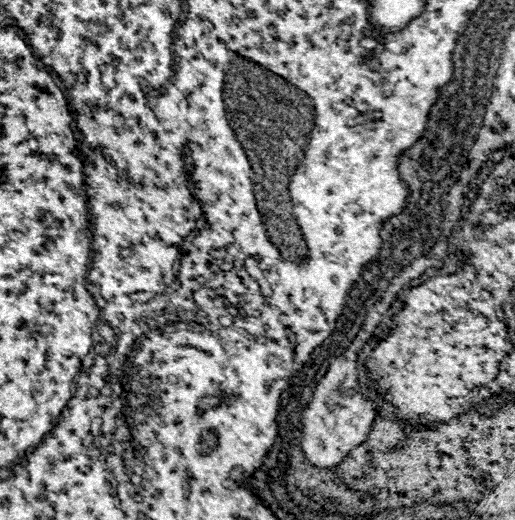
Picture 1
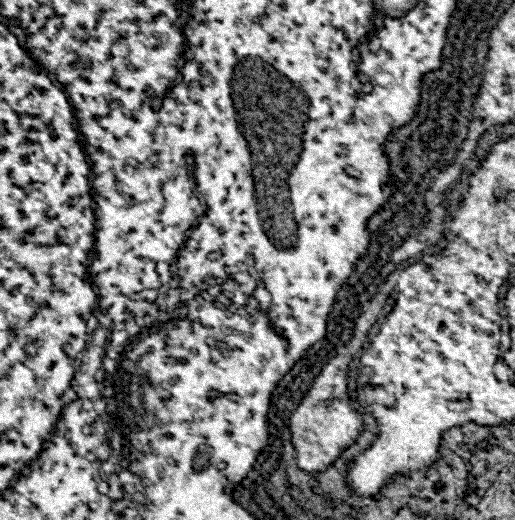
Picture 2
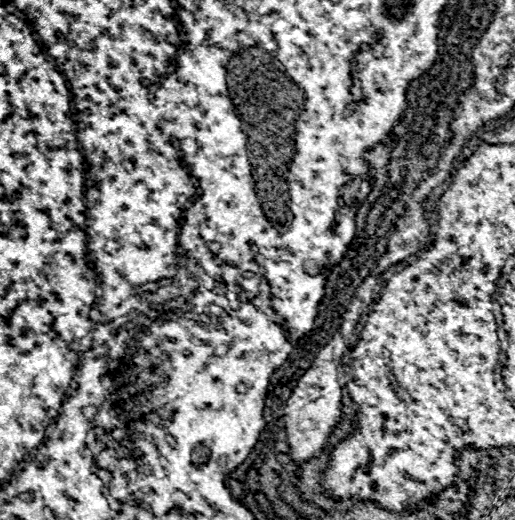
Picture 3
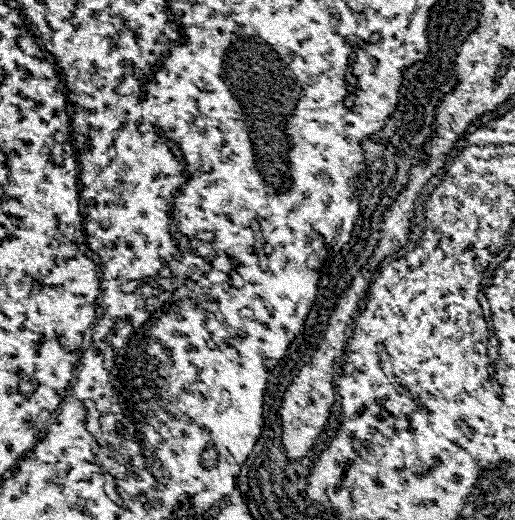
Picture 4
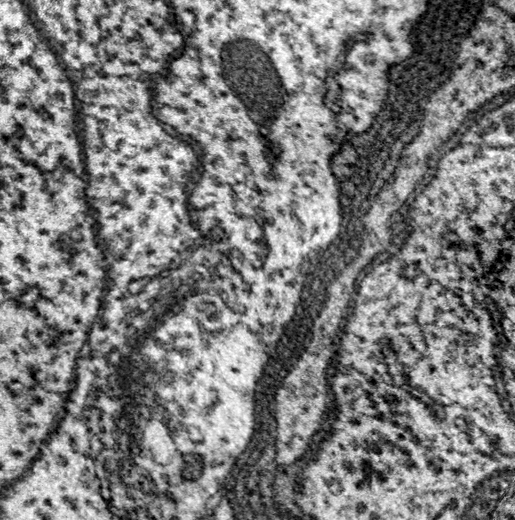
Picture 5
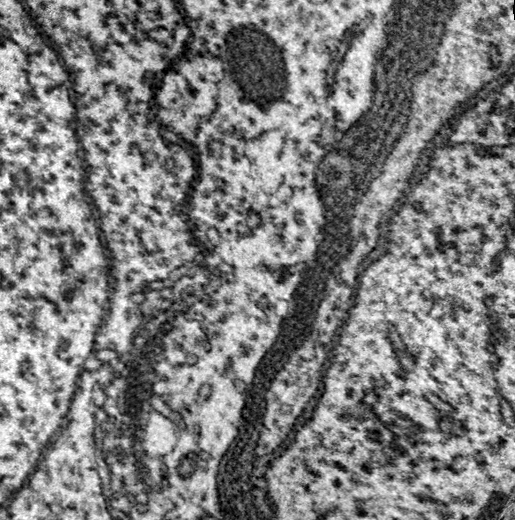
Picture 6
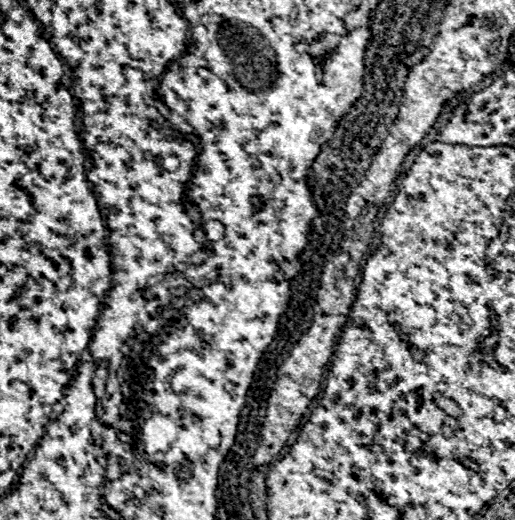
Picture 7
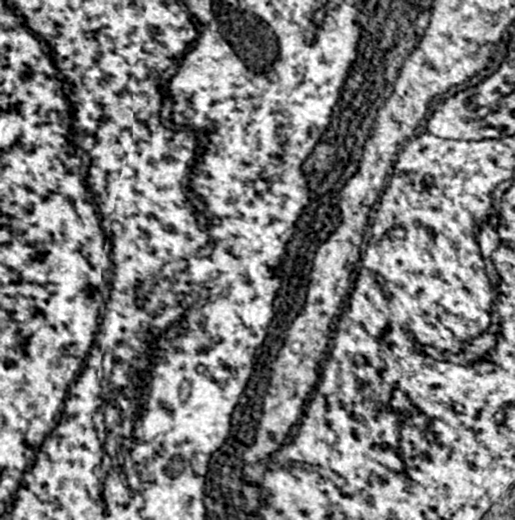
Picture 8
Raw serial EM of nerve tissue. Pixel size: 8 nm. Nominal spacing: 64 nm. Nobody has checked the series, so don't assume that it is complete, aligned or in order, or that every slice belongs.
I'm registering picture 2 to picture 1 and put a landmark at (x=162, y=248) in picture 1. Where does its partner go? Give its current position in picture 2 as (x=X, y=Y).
(x=161, y=250)

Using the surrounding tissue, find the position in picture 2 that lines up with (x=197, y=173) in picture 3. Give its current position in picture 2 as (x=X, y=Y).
(x=203, y=187)

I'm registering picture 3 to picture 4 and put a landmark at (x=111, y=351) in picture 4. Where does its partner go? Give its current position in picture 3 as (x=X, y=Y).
(x=110, y=356)

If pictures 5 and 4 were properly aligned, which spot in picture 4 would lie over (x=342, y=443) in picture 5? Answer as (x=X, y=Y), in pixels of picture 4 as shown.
(x=336, y=441)

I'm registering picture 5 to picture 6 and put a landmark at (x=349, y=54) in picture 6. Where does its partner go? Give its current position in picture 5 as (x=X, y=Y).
(x=340, y=58)

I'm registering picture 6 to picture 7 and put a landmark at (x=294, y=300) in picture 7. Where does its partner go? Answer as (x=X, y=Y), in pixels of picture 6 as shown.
(x=292, y=303)

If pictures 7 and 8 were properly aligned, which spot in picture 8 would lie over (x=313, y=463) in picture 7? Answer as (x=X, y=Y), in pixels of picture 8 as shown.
(x=320, y=464)

